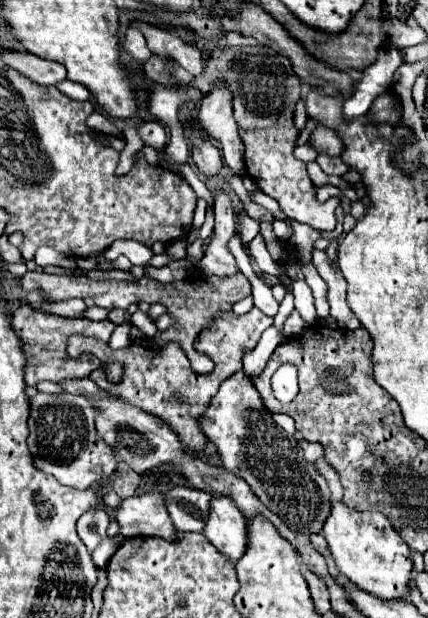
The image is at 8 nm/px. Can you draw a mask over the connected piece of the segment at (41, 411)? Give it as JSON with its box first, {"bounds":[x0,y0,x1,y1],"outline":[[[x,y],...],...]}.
{"bounds":[28,394,118,488],"outline":[[[38,394],[32,400],[32,416],[28,420],[30,436],[28,446],[44,472],[56,476],[60,484],[72,488],[90,488],[98,484],[108,484],[110,476],[116,472],[118,460],[114,458],[112,448],[100,440],[94,420],[98,416],[96,408],[82,394]]]}

